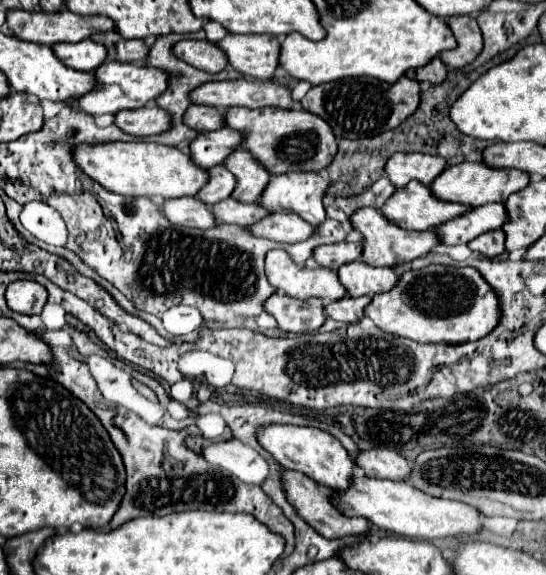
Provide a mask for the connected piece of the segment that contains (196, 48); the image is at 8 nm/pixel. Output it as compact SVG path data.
M180 40L174 44L172 52L186 64L212 74L224 70L228 64L224 52L218 50L218 46L214 46L208 40Z

